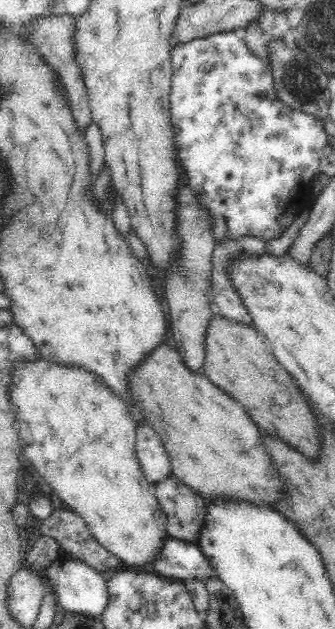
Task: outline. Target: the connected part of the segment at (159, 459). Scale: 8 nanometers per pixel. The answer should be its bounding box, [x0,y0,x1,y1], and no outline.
[136,422,171,483]

